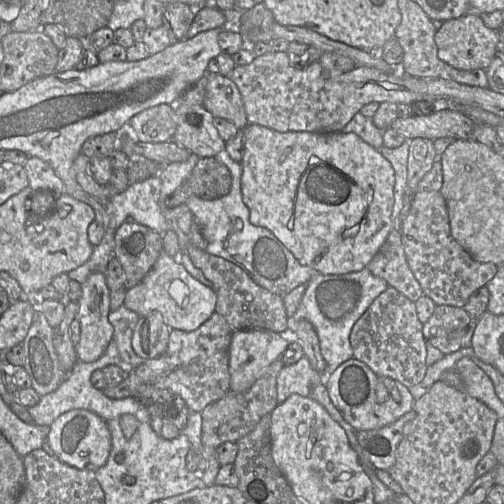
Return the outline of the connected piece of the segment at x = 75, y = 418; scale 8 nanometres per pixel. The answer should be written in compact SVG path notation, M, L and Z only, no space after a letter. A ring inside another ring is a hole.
M73 409L60 415L49 427L47 441L60 461L80 470L95 472L106 464L111 451L111 433L106 422L84 409Z

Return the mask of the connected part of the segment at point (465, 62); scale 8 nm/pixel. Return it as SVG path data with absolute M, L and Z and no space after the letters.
M467 12L460 18L443 22L435 34L438 57L451 67L461 70L487 69L497 53L497 31L487 27L480 14Z

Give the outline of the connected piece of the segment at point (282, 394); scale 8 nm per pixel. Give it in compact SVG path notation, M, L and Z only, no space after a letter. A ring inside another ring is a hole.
M303 356L292 365L285 365L276 380L277 403L282 404L292 394L308 397L313 385L324 382L324 374L314 370Z

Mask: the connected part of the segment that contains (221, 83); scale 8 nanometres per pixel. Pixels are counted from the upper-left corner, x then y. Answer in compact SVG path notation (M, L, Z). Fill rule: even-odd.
M209 74L203 106L214 117L231 121L239 130L249 124L242 96L228 76Z

